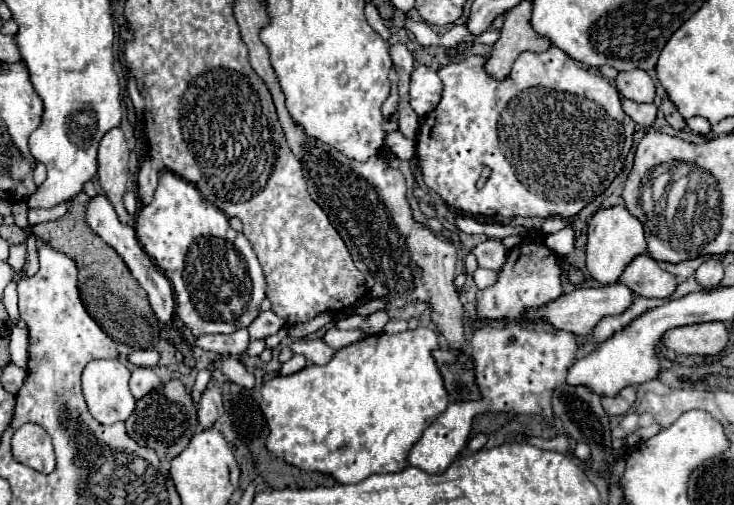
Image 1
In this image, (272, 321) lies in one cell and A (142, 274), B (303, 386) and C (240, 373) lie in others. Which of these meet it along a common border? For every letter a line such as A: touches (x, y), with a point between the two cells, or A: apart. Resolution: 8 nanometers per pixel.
A: apart
B: apart
C: apart

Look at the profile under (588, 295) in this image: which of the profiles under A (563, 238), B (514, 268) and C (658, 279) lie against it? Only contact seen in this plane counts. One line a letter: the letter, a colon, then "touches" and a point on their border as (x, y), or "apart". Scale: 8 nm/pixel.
A: apart
B: touches (541, 304)
C: touches (626, 286)

